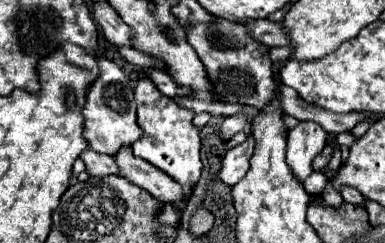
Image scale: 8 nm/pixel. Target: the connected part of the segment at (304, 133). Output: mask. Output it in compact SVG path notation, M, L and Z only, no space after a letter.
M300 122L288 132L286 164L300 182L304 182L314 172L312 160L322 152L324 146L326 132L316 122Z

